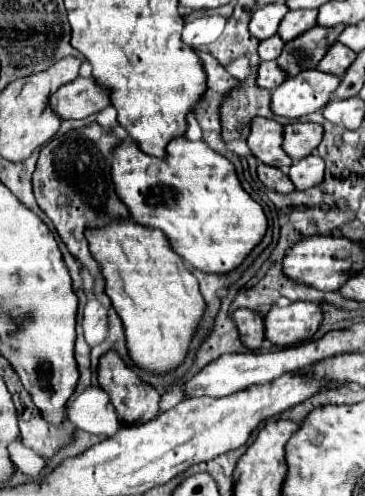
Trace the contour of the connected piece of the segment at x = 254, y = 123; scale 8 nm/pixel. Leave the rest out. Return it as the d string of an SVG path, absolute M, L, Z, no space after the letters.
M253 117L249 121L249 149L251 153L265 165L277 167L281 171L287 171L287 167L293 163L289 159L289 155L283 151L281 147L281 139L283 139L283 125L273 121L273 119L265 119L265 117Z

